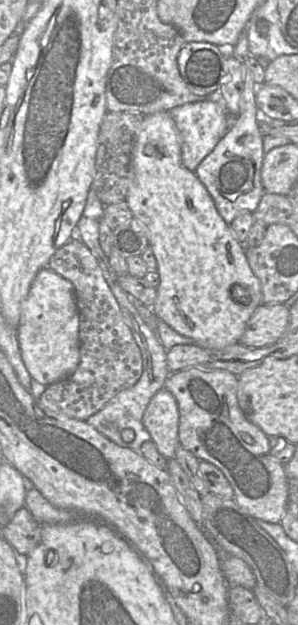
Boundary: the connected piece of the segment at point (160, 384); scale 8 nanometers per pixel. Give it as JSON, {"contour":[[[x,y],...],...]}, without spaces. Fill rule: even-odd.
{"contour":[[[107,261],[106,266],[107,271],[102,271],[103,275],[120,306],[125,323],[131,329],[133,337],[141,350],[143,373],[134,386],[119,392],[100,411],[90,416],[86,422],[115,444],[139,452],[144,442],[151,441],[151,436],[142,423],[144,412],[152,397],[164,387],[166,379],[172,372],[167,364],[167,350],[161,345],[158,334],[153,333],[132,303],[132,298],[137,299],[120,287],[118,283],[119,276],[110,266],[109,261]],[[125,429],[131,429],[135,432],[135,438],[132,442],[125,442],[122,439],[121,431]]]}

